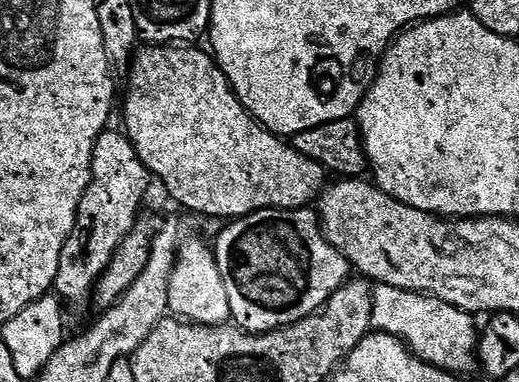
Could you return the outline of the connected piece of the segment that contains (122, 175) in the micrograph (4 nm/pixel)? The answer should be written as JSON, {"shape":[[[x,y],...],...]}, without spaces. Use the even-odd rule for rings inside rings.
{"shape":[[[121,130],[103,131],[94,146],[90,184],[80,201],[76,225],[60,253],[60,269],[53,285],[59,299],[67,304],[82,303],[93,296],[98,278],[108,269],[116,249],[120,249],[120,241],[128,237],[134,222],[140,218],[142,202],[146,199],[150,183],[152,184],[150,170],[144,161],[140,161],[127,135]]]}

